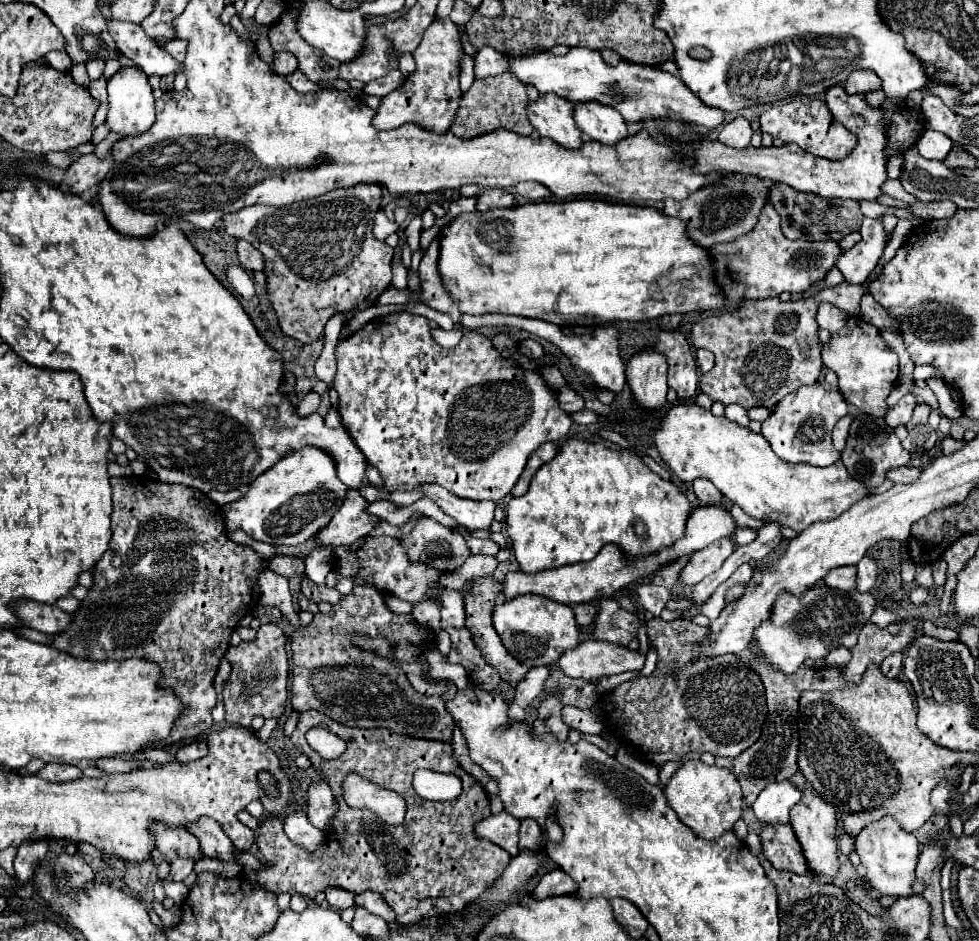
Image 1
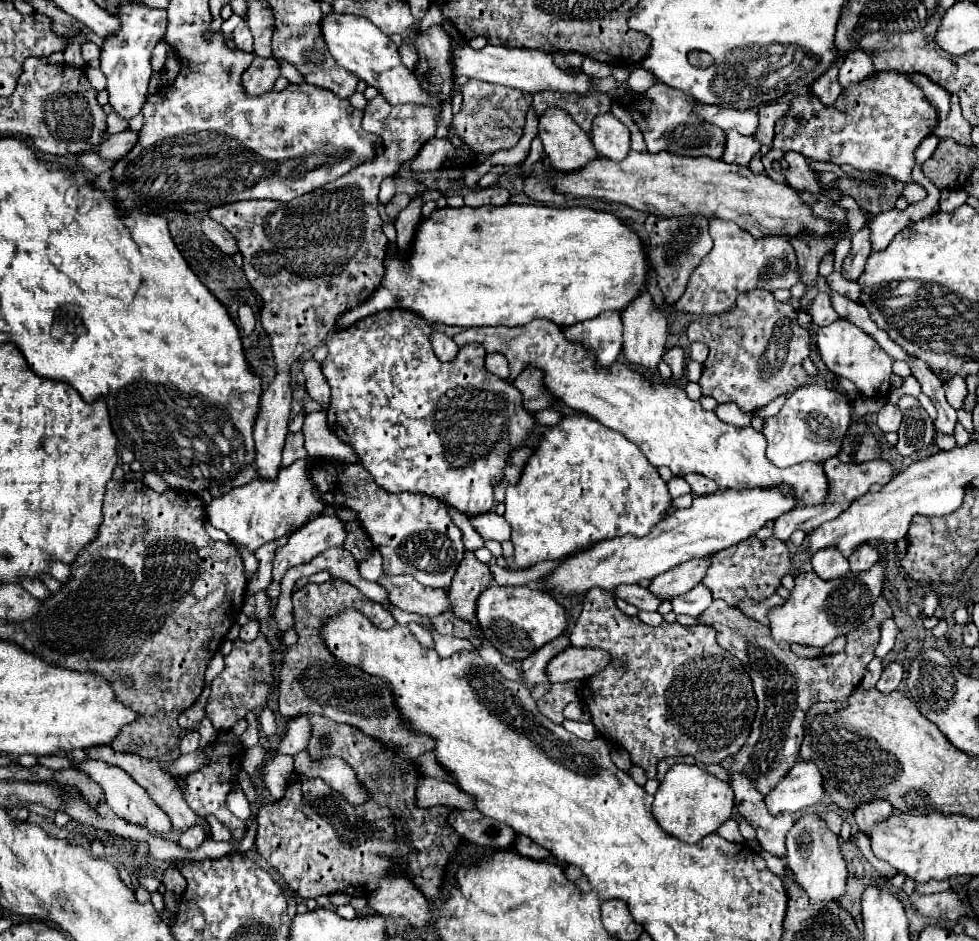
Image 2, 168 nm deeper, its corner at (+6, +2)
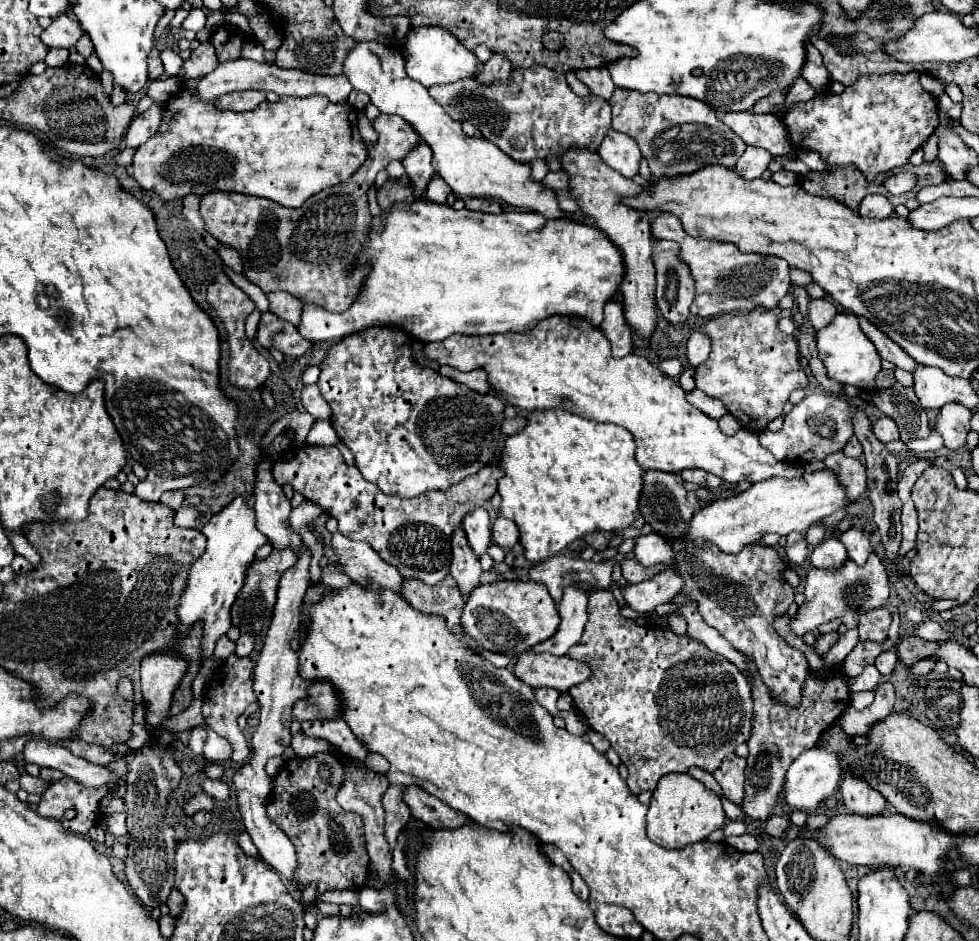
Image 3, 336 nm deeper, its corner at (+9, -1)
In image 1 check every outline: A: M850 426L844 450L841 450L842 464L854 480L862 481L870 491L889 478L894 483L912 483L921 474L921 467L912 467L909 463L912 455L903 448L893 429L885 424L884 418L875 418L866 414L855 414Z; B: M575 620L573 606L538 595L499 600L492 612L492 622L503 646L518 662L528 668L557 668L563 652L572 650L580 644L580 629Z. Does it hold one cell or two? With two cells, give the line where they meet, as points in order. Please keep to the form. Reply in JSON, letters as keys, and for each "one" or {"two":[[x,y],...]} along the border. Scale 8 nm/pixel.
{"A":{"two":[[908,464],[892,467],[886,473],[886,477]]},"B":"one"}

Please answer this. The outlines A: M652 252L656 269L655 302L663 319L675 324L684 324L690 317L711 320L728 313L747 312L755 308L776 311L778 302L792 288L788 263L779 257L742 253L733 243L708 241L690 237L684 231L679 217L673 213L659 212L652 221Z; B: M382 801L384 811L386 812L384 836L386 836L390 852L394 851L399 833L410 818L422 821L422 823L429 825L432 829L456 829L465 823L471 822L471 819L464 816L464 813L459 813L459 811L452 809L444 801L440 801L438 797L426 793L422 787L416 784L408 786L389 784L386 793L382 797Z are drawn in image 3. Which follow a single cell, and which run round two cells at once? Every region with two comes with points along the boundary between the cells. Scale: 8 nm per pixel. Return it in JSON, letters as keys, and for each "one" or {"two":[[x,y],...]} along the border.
{"A":{"two":[[653,240],[670,239],[676,244],[677,256],[688,268],[694,286],[691,316]]},"B":{"two":[[404,786],[401,798],[411,817]]}}

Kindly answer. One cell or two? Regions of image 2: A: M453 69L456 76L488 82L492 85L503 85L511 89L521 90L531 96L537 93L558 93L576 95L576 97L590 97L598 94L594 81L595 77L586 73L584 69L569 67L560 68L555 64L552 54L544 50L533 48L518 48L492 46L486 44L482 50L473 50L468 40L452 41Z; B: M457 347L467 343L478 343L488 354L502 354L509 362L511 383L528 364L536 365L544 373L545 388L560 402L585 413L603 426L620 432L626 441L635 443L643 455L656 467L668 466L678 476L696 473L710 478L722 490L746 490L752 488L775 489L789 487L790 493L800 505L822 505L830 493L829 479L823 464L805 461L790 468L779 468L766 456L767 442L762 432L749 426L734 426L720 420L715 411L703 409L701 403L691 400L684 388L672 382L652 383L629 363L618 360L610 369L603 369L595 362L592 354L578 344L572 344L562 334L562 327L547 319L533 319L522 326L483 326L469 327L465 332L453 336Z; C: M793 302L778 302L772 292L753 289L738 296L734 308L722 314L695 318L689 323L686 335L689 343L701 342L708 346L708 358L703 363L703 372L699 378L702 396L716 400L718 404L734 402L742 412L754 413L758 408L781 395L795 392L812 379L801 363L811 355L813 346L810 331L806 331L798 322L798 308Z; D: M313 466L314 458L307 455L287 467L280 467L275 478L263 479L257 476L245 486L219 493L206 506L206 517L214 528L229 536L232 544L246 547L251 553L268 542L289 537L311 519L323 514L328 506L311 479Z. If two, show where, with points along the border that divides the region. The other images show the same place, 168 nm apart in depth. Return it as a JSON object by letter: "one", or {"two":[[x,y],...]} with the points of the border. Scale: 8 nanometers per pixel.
{"A":"one","B":"one","C":"one","D":"one"}

